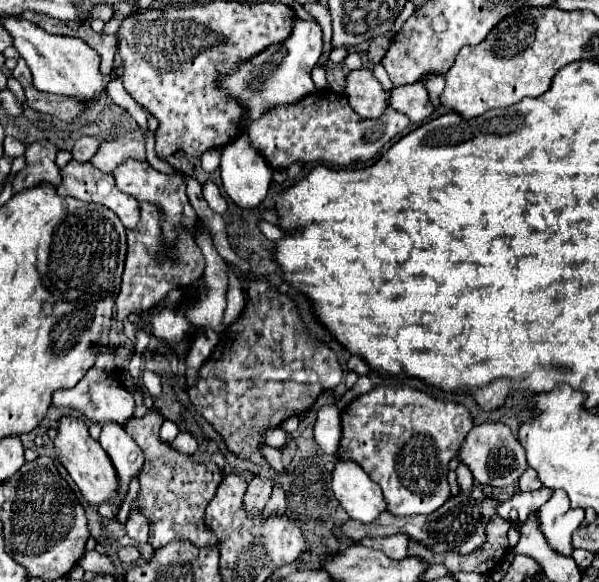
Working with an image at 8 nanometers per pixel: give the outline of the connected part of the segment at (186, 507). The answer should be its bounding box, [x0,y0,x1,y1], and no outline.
[124,411,222,549]

